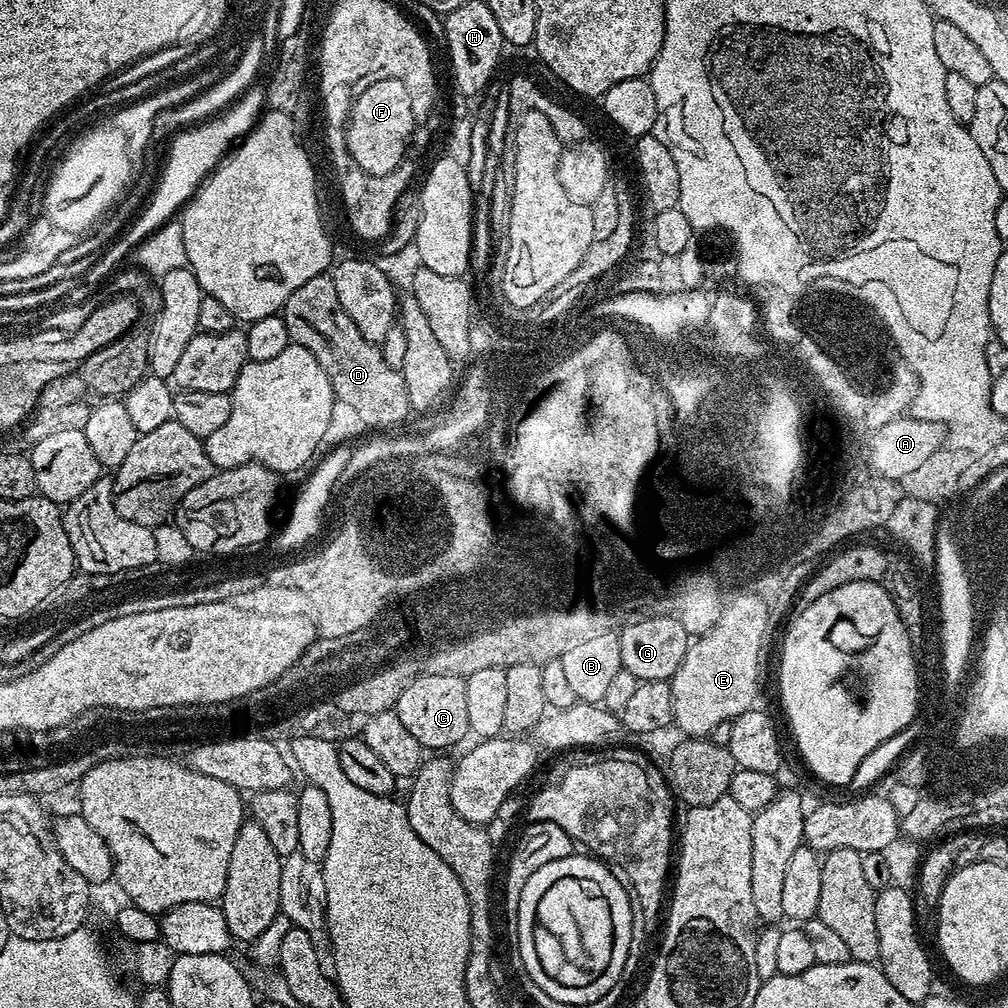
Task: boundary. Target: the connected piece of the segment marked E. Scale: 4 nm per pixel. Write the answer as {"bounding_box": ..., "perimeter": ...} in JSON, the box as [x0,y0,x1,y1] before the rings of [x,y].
{"bounding_box":[670,599,764,737],"perimeter":[[[740,599],[732,607],[725,604],[716,624],[689,643],[686,658],[670,681],[672,719],[685,737],[707,737],[718,722],[733,721],[757,703],[762,668],[756,665],[756,653],[763,628],[764,605],[755,599]]]}

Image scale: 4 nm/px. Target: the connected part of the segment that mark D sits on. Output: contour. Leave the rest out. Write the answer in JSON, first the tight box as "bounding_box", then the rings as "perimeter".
{"bounding_box":[280,273,411,430],"perimeter":[[[324,273],[298,286],[280,315],[286,322],[289,341],[310,350],[330,380],[333,397],[348,406],[372,430],[386,430],[411,413],[403,373],[382,358],[379,345],[363,338],[350,314],[342,307],[331,275]]]}

